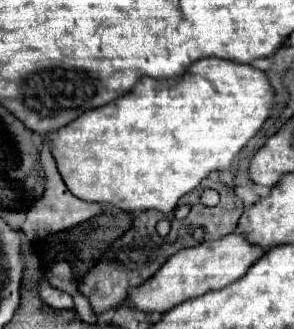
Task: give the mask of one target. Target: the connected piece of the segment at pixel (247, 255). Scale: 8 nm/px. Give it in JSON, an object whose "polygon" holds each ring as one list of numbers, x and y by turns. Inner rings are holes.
{"polygon":[[231,233,221,239,201,243,197,247,177,251,151,279,147,279,147,283,131,289,131,295,127,295,127,305,143,313,165,313,187,299,227,287,235,279,243,277,251,263,255,263,255,259,259,259,263,253,265,249,251,245,239,233]]}

